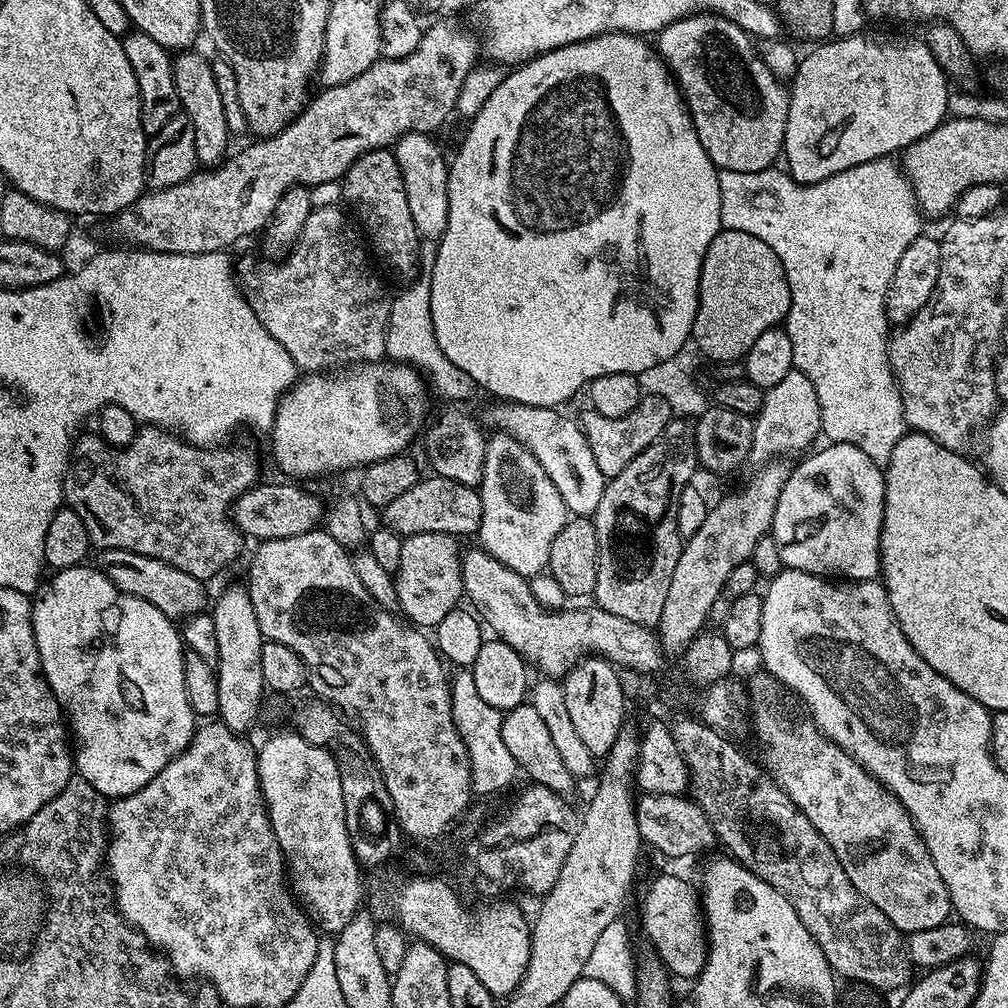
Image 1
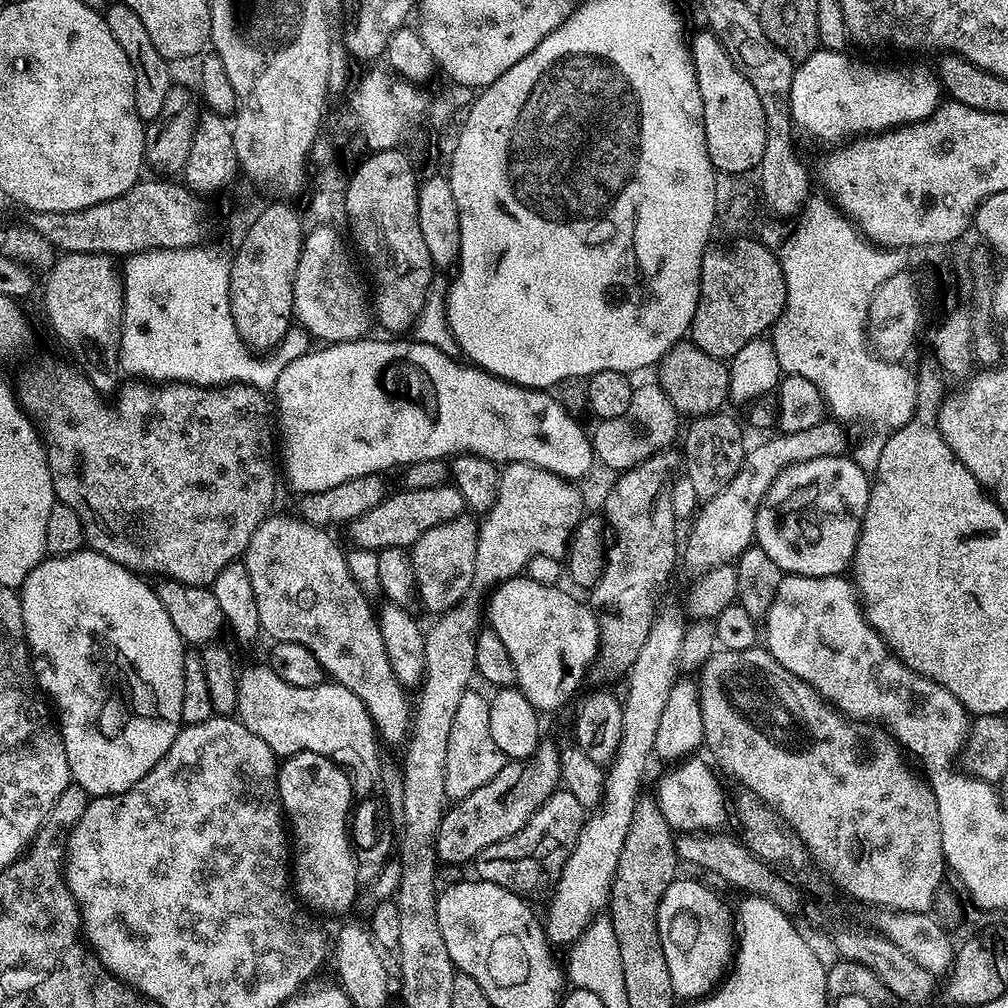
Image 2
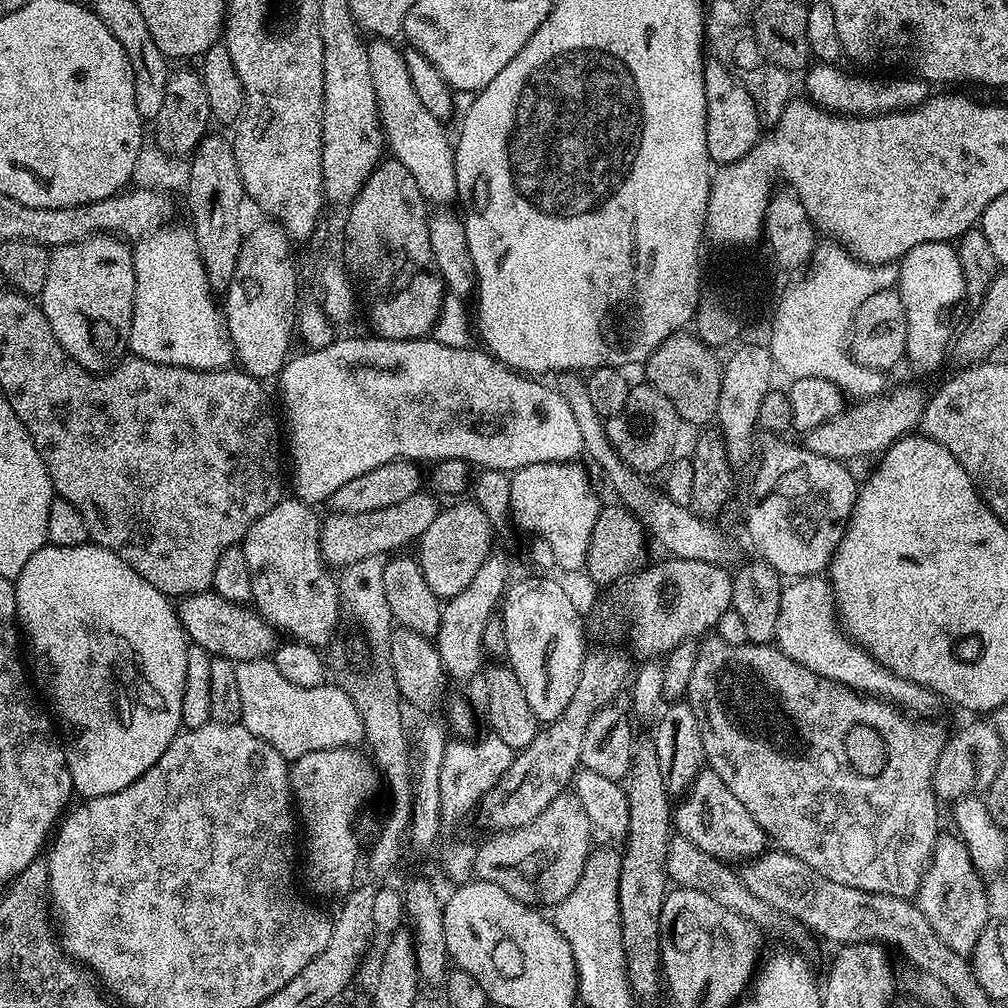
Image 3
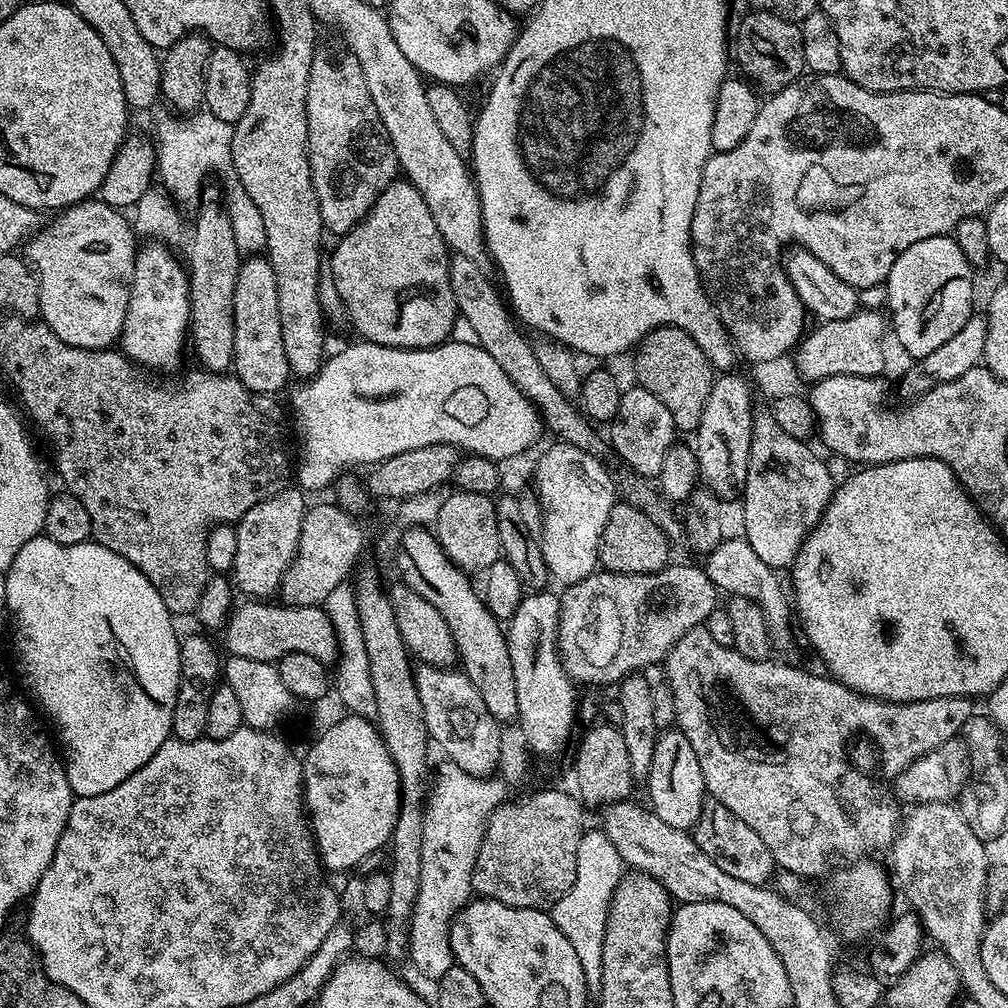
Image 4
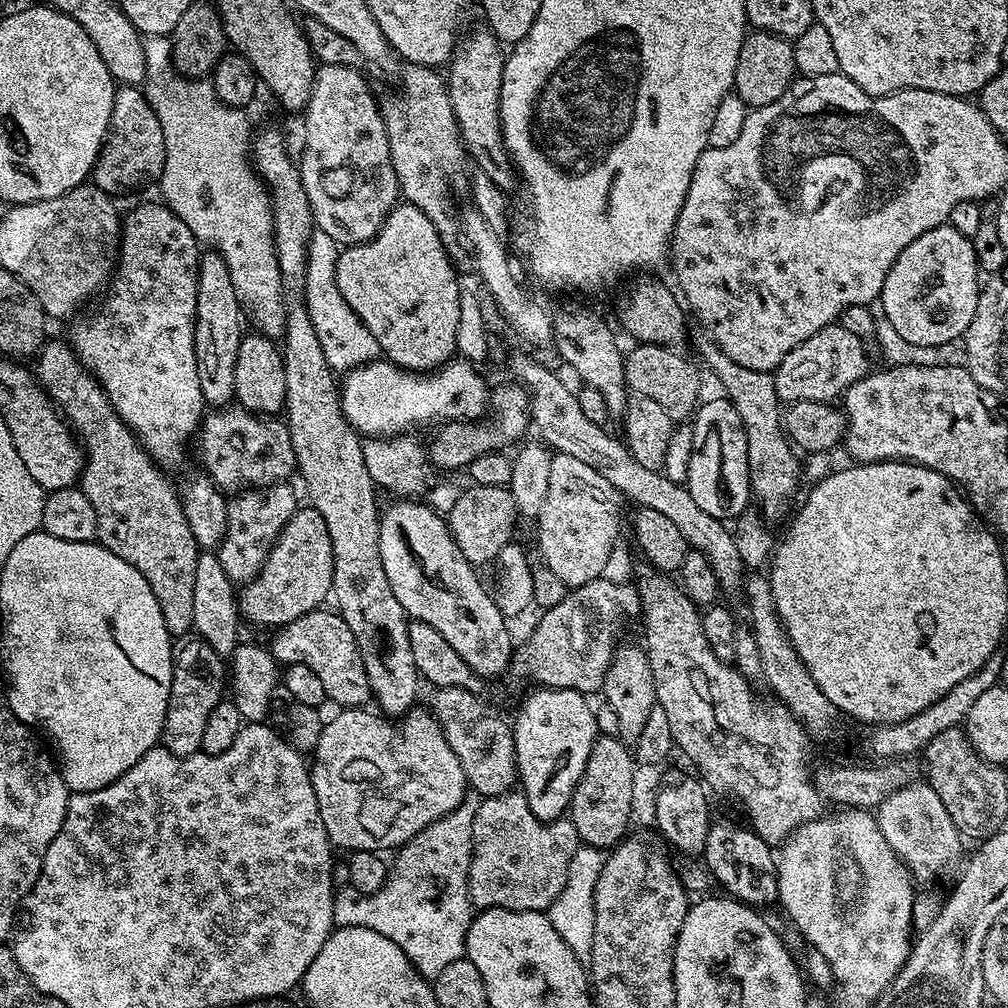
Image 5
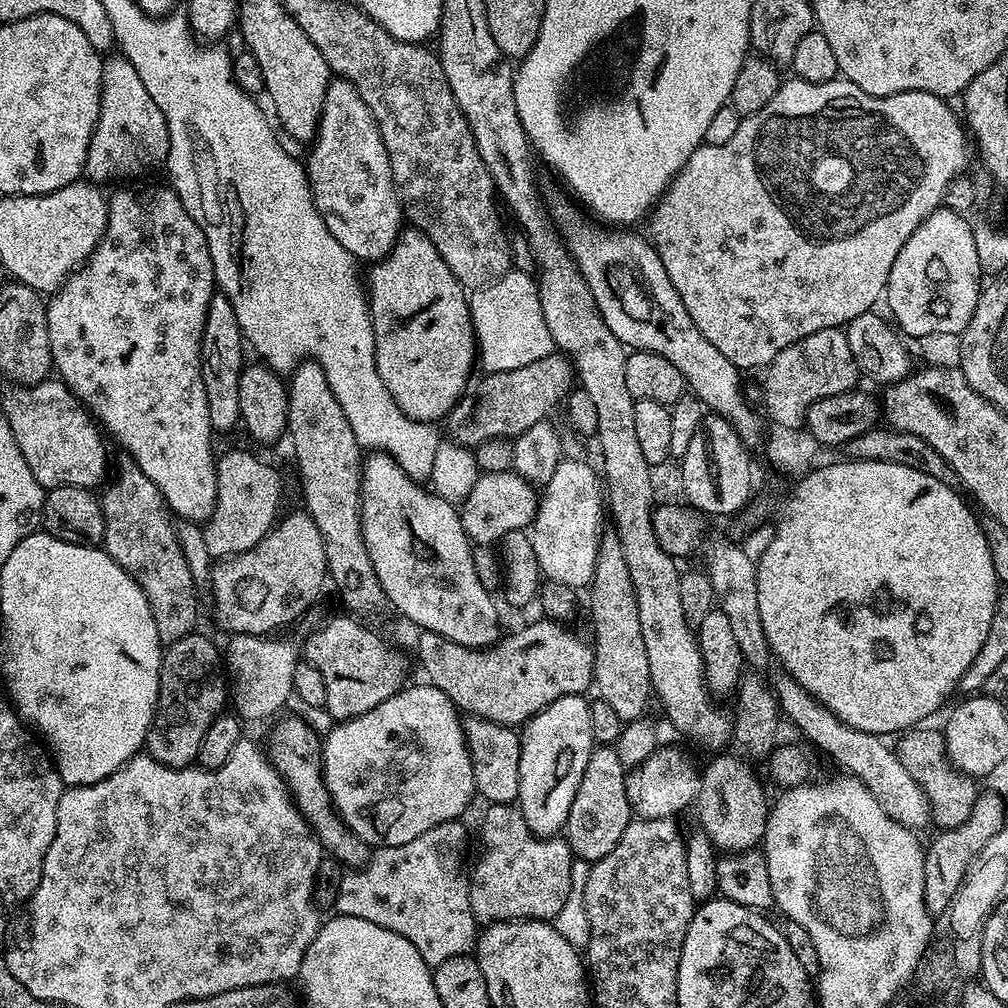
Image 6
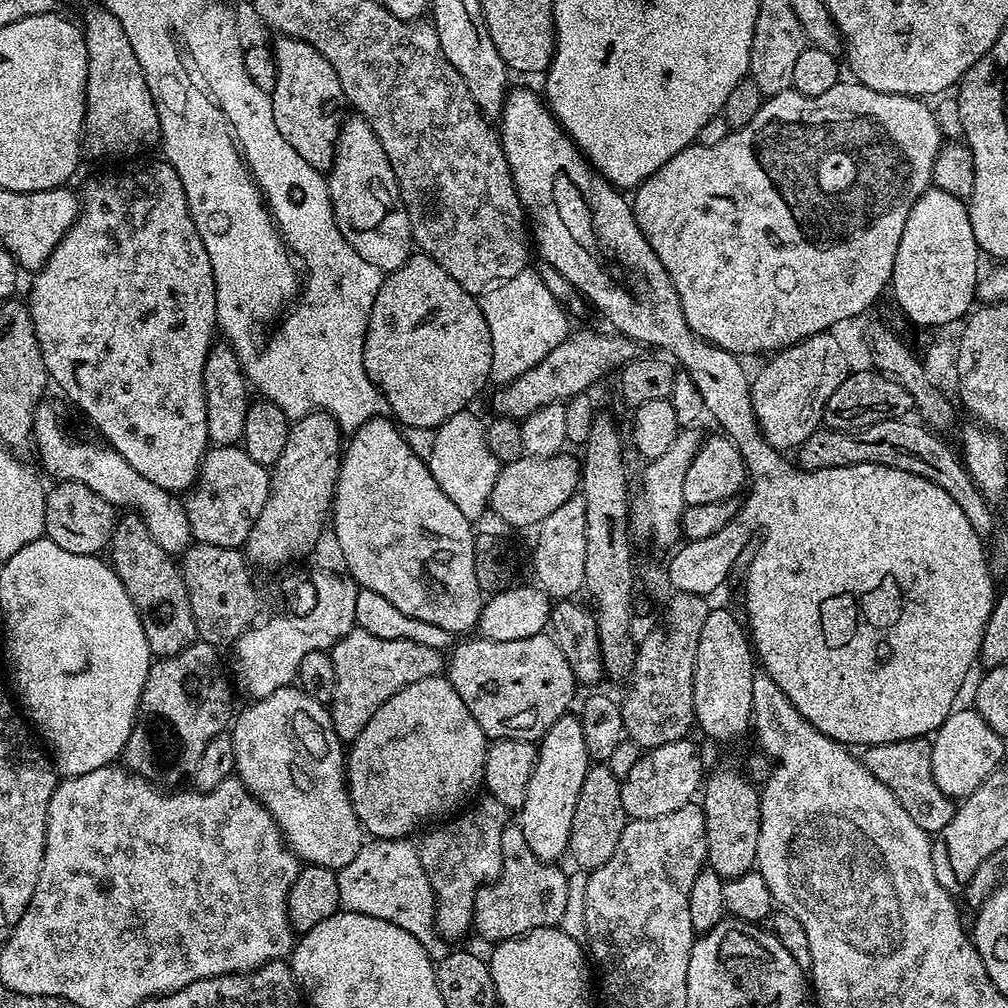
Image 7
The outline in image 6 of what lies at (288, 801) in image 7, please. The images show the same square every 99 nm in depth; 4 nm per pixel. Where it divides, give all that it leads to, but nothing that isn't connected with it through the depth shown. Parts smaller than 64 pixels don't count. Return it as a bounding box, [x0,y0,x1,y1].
[270,720,370,869]

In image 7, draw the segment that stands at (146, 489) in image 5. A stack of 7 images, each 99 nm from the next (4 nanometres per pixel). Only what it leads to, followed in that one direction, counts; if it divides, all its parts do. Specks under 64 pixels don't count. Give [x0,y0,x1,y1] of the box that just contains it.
[112,515,198,657]

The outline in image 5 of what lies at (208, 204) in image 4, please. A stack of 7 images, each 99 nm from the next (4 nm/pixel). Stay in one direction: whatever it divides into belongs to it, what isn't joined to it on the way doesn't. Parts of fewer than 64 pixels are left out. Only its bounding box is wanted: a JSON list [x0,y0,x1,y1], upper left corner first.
[194,250,246,410]

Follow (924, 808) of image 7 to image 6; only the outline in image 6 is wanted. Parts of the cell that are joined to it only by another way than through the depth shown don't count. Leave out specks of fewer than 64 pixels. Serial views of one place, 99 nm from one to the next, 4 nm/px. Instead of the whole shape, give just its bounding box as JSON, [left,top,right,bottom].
[898,726,978,830]

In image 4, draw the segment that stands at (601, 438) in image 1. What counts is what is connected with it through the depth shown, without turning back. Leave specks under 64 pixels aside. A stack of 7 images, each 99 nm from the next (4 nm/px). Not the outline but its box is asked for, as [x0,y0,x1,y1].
[608,386,678,478]

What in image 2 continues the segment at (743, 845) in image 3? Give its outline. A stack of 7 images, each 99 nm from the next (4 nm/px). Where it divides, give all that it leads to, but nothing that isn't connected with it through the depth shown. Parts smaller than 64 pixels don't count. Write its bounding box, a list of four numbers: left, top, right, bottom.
[654,758,730,832]

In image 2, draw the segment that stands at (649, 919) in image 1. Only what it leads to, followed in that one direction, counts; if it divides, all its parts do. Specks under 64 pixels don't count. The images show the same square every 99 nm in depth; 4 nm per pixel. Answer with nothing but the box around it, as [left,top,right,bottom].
[658,878,734,1001]

